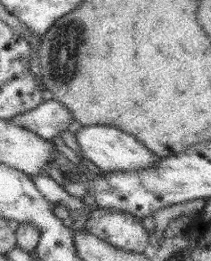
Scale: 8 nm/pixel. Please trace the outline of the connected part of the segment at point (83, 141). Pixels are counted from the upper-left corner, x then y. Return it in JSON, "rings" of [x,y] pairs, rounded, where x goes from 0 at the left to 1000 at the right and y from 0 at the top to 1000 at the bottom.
{"rings":[[[422,479],[355,483],[355,529],[365,556],[384,563],[403,605],[436,617],[460,640],[498,659],[668,651],[725,636],[725,621],[744,613],[744,594],[725,594],[716,579],[668,540],[611,521],[573,494],[536,490],[498,479]]]}

